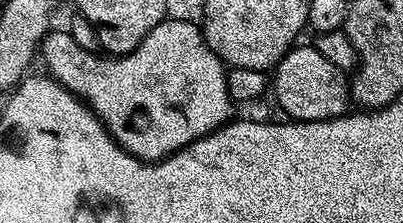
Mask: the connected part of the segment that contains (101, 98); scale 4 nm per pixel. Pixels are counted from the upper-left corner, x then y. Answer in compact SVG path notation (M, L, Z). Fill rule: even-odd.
M166 19L160 21L152 31L147 35L147 39L143 39L143 43L139 43L139 47L130 53L123 53L120 55L102 55L101 53L92 53L87 51L87 47L79 47L79 43L75 43L75 39L67 31L50 31L45 36L45 40L41 42L39 50L40 60L45 60L48 76L52 77L54 81L58 81L67 91L71 91L76 97L81 98L86 105L92 109L101 122L105 125L105 129L109 134L117 140L118 145L124 147L131 155L135 155L140 161L161 161L164 157L169 157L173 153L178 153L183 147L187 147L191 143L195 143L200 137L205 137L208 133L214 133L216 129L221 128L234 116L235 103L229 97L227 91L227 79L225 78L227 66L217 52L205 42L205 35L201 32L200 24L189 21L172 21Z

